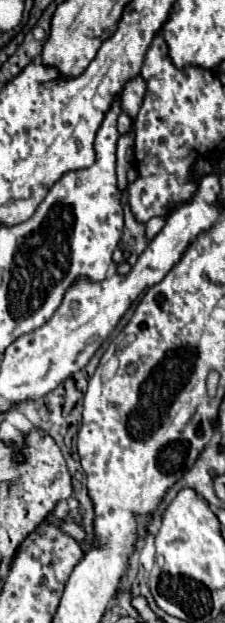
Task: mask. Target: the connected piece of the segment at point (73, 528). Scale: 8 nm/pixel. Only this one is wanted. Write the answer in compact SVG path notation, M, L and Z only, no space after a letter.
M64 520L64 522L60 524L60 530L66 532L66 534L70 534L74 540L80 540L80 542L86 540L86 538L84 538L84 530L82 530L76 522L72 522L72 520Z

